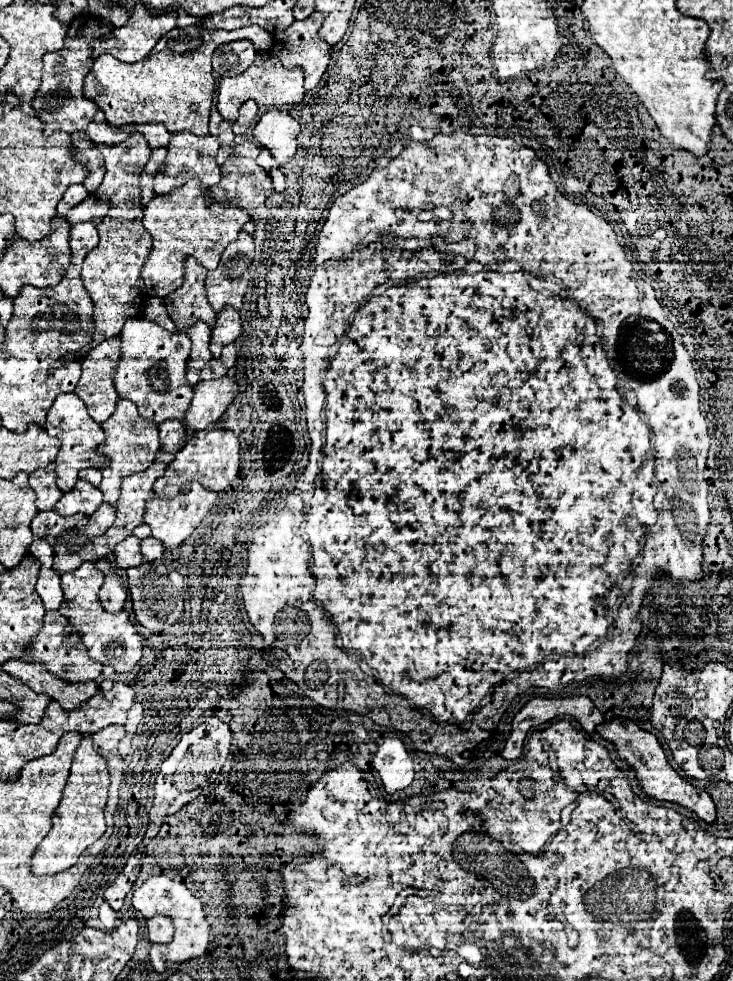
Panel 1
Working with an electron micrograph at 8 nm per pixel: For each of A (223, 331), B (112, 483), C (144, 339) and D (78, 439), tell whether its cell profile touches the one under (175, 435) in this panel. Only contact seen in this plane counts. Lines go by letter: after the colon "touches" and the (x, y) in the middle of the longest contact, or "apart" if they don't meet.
A: apart
B: touches (159, 437)
C: touches (171, 418)
D: apart

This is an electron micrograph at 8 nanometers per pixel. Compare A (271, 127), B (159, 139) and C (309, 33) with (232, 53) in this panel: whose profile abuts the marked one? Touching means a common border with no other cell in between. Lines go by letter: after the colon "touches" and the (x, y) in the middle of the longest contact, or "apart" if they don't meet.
A: apart
B: apart
C: apart

